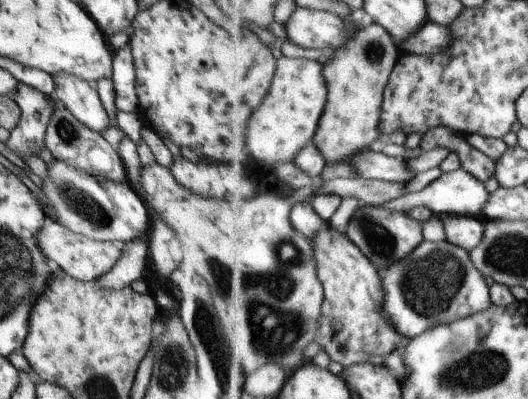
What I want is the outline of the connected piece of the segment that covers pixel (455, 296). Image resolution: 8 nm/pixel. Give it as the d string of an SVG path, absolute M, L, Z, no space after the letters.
M425 239L410 256L391 265L385 271L385 276L384 273L381 275L385 289L385 313L391 318L393 326L411 340L440 324L451 324L475 313L485 312L494 304L486 275L475 264L469 249L450 240L433 242Z

